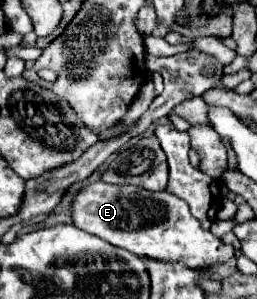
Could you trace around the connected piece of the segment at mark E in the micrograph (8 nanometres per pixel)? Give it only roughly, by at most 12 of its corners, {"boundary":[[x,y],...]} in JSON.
{"boundary":[[106,181],[74,225],[138,257],[210,269],[234,247],[168,191]]}

